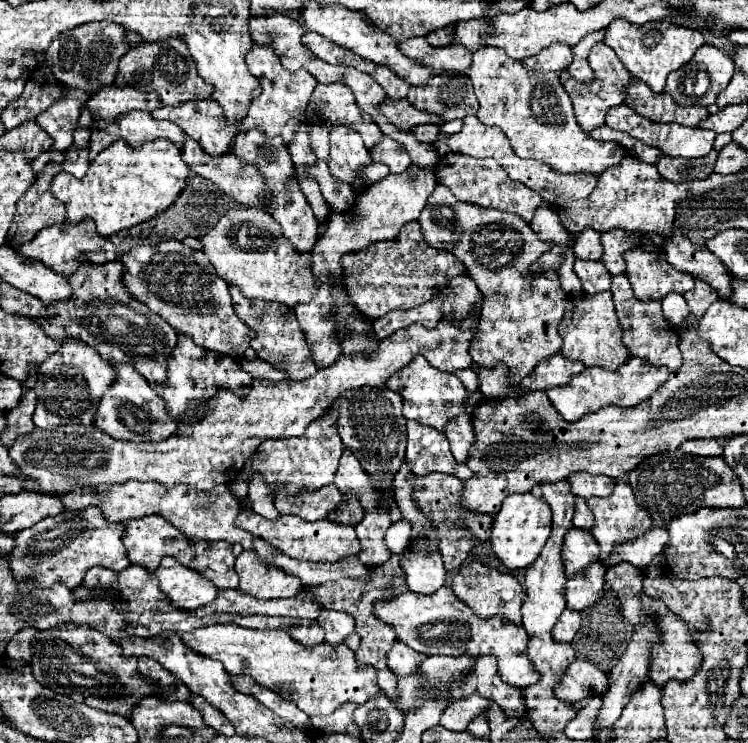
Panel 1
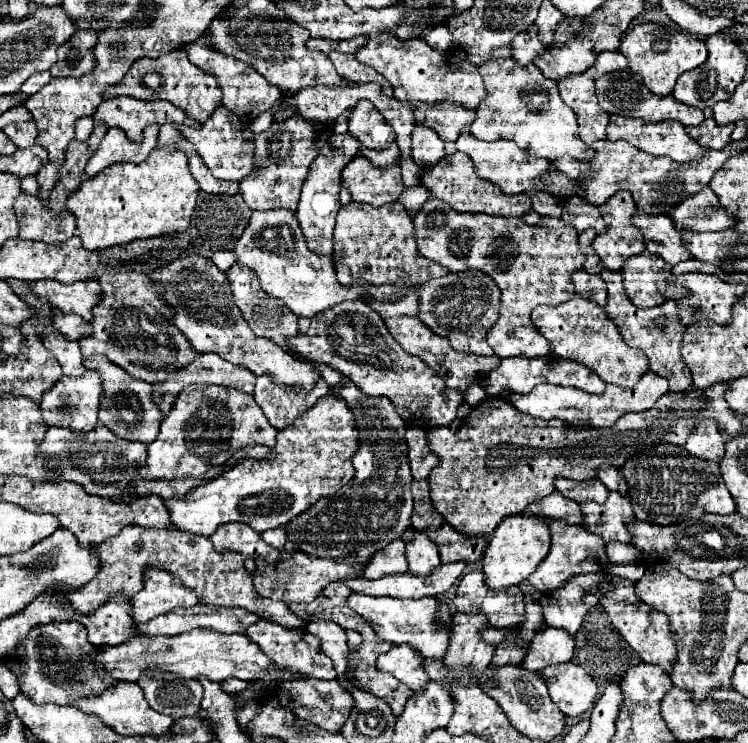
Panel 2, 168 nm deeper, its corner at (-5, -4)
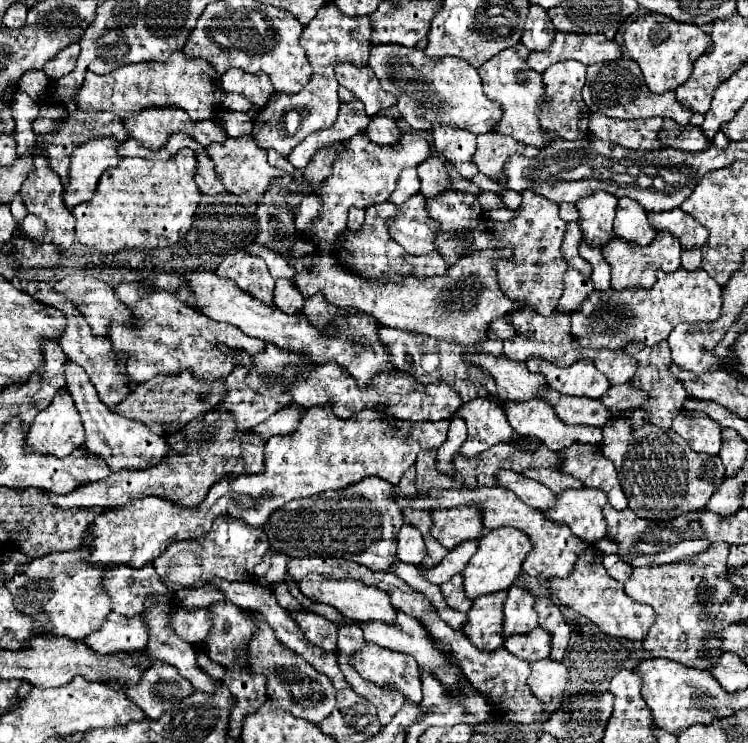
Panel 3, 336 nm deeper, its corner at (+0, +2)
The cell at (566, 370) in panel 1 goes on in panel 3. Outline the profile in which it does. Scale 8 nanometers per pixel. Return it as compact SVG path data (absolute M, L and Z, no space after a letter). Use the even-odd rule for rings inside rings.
M531 357L525 361L525 367L533 373L543 373L551 389L559 393L599 399L609 389L607 377L599 373L589 359L575 361L569 367L557 367L541 357Z

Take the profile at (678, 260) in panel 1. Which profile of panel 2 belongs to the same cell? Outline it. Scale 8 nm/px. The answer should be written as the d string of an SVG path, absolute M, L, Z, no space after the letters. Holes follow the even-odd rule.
M636 209L632 215L632 225L642 231L646 251L652 255L660 255L670 265L676 265L692 257L682 245L680 231L672 225L670 217L666 215L654 217L654 215L640 213L640 209Z

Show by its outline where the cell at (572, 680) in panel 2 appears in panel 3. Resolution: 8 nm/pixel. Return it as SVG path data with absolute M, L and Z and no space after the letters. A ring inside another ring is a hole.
M539 659L531 665L531 679L527 683L531 693L543 703L559 703L569 683L569 669L563 661Z

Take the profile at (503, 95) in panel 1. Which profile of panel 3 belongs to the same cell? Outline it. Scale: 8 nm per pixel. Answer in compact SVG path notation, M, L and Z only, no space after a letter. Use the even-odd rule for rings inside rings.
M517 43L505 51L497 53L489 61L485 61L479 67L479 75L483 79L483 91L485 91L487 99L497 101L503 111L503 115L497 121L493 131L509 135L525 145L543 149L545 145L555 141L541 129L541 121L539 121L539 111L541 111L541 107L549 105L549 97L545 95L545 85L543 85L541 73L527 67L527 55L529 55L529 49L523 47L523 43Z

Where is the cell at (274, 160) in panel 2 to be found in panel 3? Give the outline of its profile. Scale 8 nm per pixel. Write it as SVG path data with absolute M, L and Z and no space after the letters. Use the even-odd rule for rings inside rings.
M327 3L319 9L319 15L303 29L301 47L307 51L313 75L309 83L295 95L275 93L275 101L259 111L253 127L253 139L257 147L271 147L279 155L289 157L293 147L297 147L309 133L331 127L337 119L339 97L337 97L337 79L333 65L335 61L349 61L355 65L367 65L367 55L371 51L371 23L369 17L347 17L333 3Z

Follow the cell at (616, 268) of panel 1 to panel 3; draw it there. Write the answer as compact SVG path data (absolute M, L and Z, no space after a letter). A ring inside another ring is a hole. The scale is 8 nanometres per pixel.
M595 191L595 195L581 199L577 203L579 215L581 215L581 231L583 231L583 241L589 247L605 247L613 235L613 219L617 211L619 199L611 193L605 191Z

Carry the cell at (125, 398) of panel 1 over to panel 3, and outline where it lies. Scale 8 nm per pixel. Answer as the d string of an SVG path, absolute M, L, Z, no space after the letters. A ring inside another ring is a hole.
M29 283L27 289L25 289L33 299L41 301L41 303L47 303L47 305L53 305L57 307L65 319L67 319L67 325L63 329L63 335L59 335L59 345L63 349L63 353L77 365L81 365L87 375L91 377L91 383L95 385L97 393L99 393L99 399L111 409L115 411L117 407L117 393L131 393L131 387L127 385L123 373L119 371L119 363L115 361L113 357L113 349L111 349L111 343L107 337L97 337L93 335L91 327L87 325L87 321L83 319L83 315L75 309L75 305L69 301L69 299L63 299L63 295L59 295L57 291L53 291L51 287L45 287L45 283ZM109 403L115 403L115 405L109 405Z

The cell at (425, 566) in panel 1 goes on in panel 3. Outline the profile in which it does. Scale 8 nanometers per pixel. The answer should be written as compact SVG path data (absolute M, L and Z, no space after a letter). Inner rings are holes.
M403 525L397 535L397 557L403 563L419 565L425 559L425 555L427 555L427 549L419 529L413 525Z

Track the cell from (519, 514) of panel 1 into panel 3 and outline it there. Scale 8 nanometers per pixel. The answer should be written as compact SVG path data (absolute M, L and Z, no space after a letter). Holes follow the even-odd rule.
M497 527L491 529L485 537L479 539L477 553L471 557L467 563L463 577L465 577L465 591L469 599L475 599L485 593L495 593L495 591L507 591L507 587L513 585L513 581L521 573L521 563L525 557L531 553L533 543L527 539L527 535L515 527Z

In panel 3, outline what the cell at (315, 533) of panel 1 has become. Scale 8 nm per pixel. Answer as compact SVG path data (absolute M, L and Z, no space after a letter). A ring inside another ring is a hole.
M217 517L211 531L197 539L177 541L167 547L155 561L155 571L163 583L171 589L191 589L203 587L209 579L227 579L227 581L253 581L253 567L261 563L263 555L269 551L269 539L263 529L255 529L239 519Z

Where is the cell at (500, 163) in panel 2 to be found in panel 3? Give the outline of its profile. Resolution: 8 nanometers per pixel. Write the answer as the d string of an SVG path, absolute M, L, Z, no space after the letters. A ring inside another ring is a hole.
M495 131L477 135L477 151L473 153L473 163L477 165L479 173L487 175L499 185L505 185L505 163L511 155L535 157L539 153L537 147L527 147L523 143L515 143L509 135L495 135Z

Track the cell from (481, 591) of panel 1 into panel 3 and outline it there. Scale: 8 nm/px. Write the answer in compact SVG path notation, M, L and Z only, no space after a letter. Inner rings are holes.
M455 575L451 581L443 583L441 591L451 609L465 613L471 607L471 599L465 595L465 589L463 589L463 575Z

